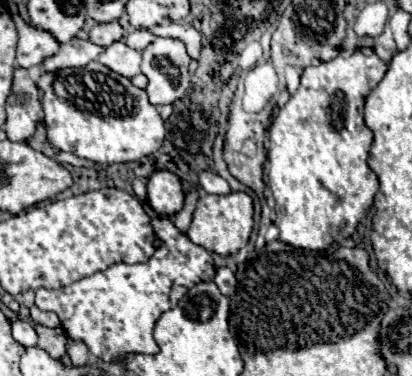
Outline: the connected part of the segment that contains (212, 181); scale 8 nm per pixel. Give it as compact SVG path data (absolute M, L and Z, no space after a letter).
M202 170L202 172L198 174L198 184L200 184L200 188L202 188L204 192L208 192L208 194L228 194L228 192L230 192L228 182L226 182L222 176L214 174L212 170Z

